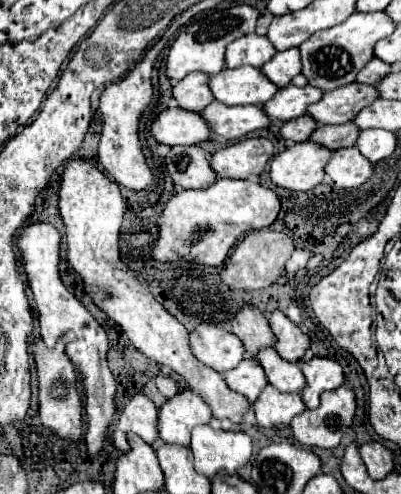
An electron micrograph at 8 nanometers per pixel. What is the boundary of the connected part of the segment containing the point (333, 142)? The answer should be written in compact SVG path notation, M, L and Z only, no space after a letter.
M343 123L343 125L321 125L313 131L309 137L313 143L319 143L331 151L341 147L353 147L359 137L359 127L355 123Z

